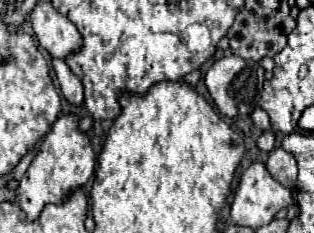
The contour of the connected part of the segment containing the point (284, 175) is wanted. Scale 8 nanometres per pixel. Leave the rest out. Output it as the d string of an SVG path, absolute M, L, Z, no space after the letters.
M275 148L271 154L269 154L269 160L267 160L267 170L269 174L279 182L283 184L285 188L293 188L297 184L297 162L295 158L285 152L283 148Z

